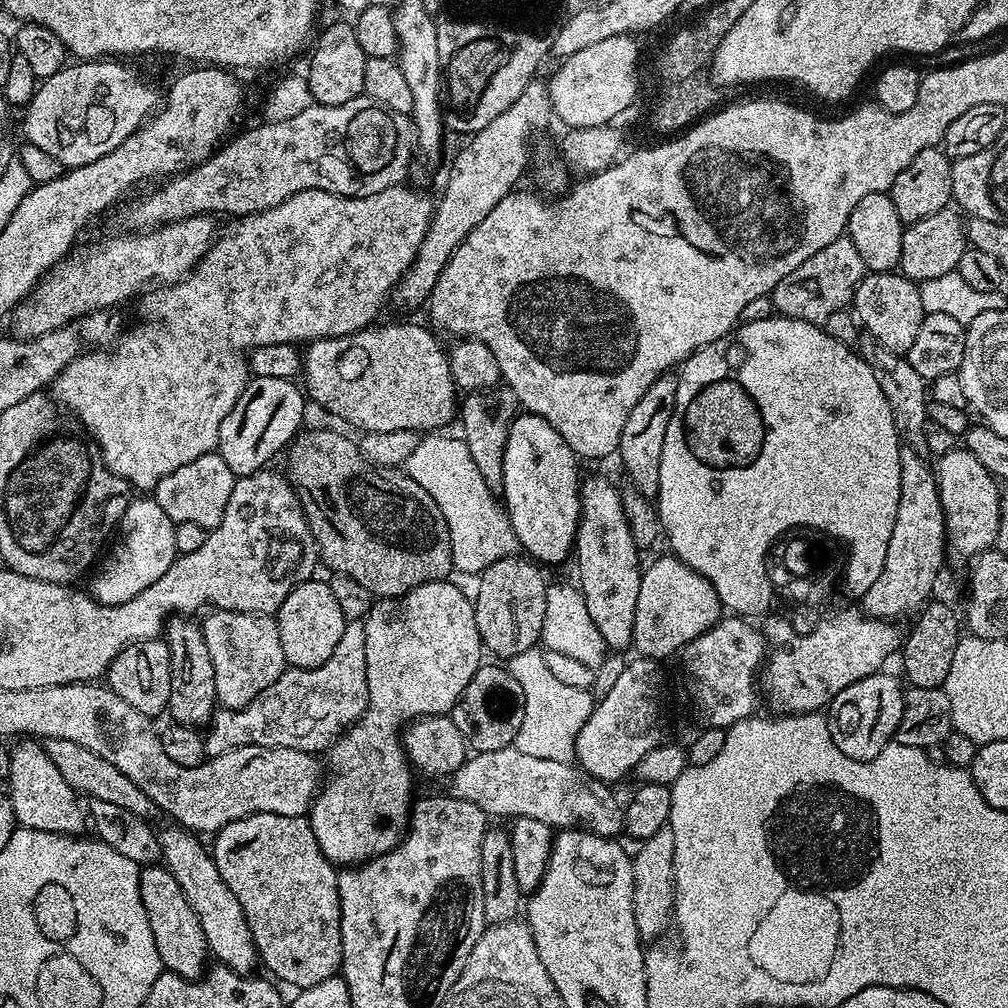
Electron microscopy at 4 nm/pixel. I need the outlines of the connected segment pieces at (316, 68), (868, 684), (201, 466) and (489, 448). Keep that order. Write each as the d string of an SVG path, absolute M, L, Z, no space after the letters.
M336 20L324 28L320 37L315 37L311 45L312 57L308 60L306 75L310 94L313 101L326 106L342 106L342 102L350 102L350 98L358 98L364 95L364 83L366 82L366 62L369 56L362 50L358 42L358 34L351 23L344 20Z
M881 670L854 682L854 686L846 686L826 709L830 738L848 758L873 760L886 745L893 743L898 722L902 722L905 689L886 673Z
M219 451L207 452L202 454L202 458L194 458L194 462L186 462L186 466L178 466L174 474L166 474L154 490L154 499L177 525L194 522L205 530L211 530L222 522L226 502L230 502L230 490L234 490L236 481L237 477L232 475L230 466L226 466Z
M503 382L494 388L487 388L481 392L469 392L459 401L458 404L458 424L460 420L460 428L462 439L466 450L470 450L470 458L474 458L474 464L478 466L478 472L482 474L482 478L486 481L486 486L490 486L490 490L497 494L504 491L504 455L506 454L506 438L510 434L510 426L521 411L518 402L518 394L514 394L514 390L510 390L510 386Z

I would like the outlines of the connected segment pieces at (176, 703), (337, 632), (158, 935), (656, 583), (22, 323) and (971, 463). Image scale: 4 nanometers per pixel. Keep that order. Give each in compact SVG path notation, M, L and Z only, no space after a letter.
M181 614L169 619L166 625L166 639L168 642L168 649L170 650L170 698L168 699L168 707L166 709L167 715L172 715L171 719L178 724L191 724L193 726L204 726L211 721L214 713L218 708L218 701L216 698L216 687L214 686L214 662L210 659L210 650L206 647L206 638L204 637L203 627L199 623L196 624L195 619L189 618L187 615Z
M313 578L302 582L290 594L286 594L286 602L274 614L278 626L278 638L282 638L282 654L285 665L293 668L313 668L322 666L330 654L342 642L344 625L342 607L334 598L334 593L328 582Z
M163 863L141 867L140 897L146 906L146 918L150 918L150 934L154 934L154 946L158 946L161 965L187 980L200 979L210 964L208 943L206 934L202 934L202 922L198 922L198 914L194 914L190 902L186 902L178 878L174 878Z
M665 554L640 573L638 606L634 610L632 648L641 657L663 661L663 656L679 653L698 634L710 630L722 619L722 605L714 586L702 574L682 563L677 556Z
M208 214L191 216L162 228L132 234L136 236L112 236L89 248L77 247L59 260L28 297L12 309L10 321L16 331L13 333L20 338L50 334L50 330L58 330L80 316L115 309L115 304L143 293L149 286L171 286L183 280L218 235L218 227L212 220L215 219Z
M963 446L951 448L946 455L939 457L934 471L944 511L947 559L951 563L953 560L956 564L967 565L995 545L1000 529L1001 485Z

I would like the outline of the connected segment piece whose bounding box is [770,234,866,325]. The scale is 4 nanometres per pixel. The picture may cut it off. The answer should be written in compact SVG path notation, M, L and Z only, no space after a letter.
M845 234L830 242L830 246L822 246L818 254L810 254L810 258L806 258L798 270L786 274L786 278L774 286L770 295L779 315L823 325L830 314L845 311L853 303L856 288L865 275L862 254L858 254L858 246L854 246L851 238Z

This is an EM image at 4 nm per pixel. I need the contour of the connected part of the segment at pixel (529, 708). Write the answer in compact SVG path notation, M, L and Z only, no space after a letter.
M539 647L526 650L507 661L508 673L522 686L524 713L522 727L518 729L515 746L531 757L571 764L576 760L576 743L586 718L594 707L591 691L578 686L566 686L546 666L544 652Z

